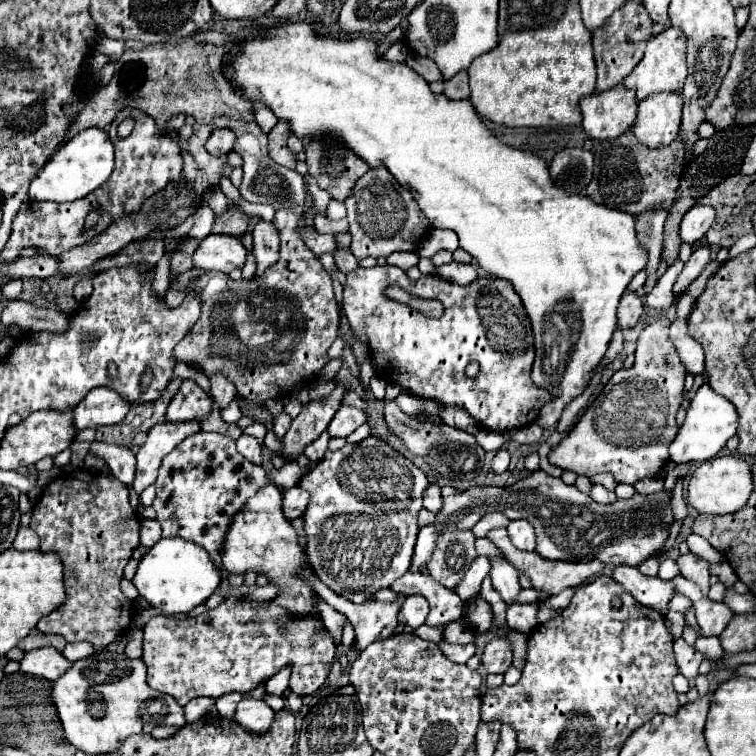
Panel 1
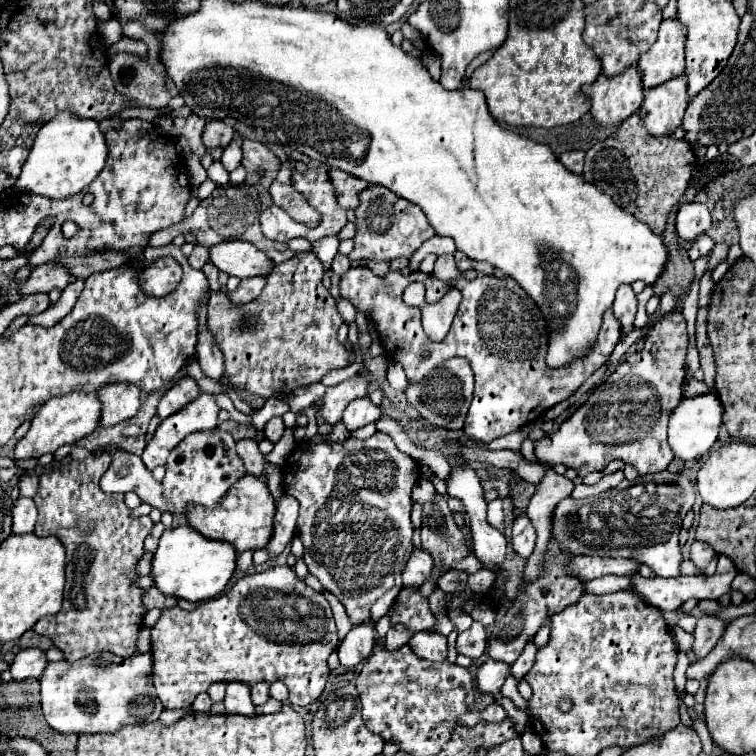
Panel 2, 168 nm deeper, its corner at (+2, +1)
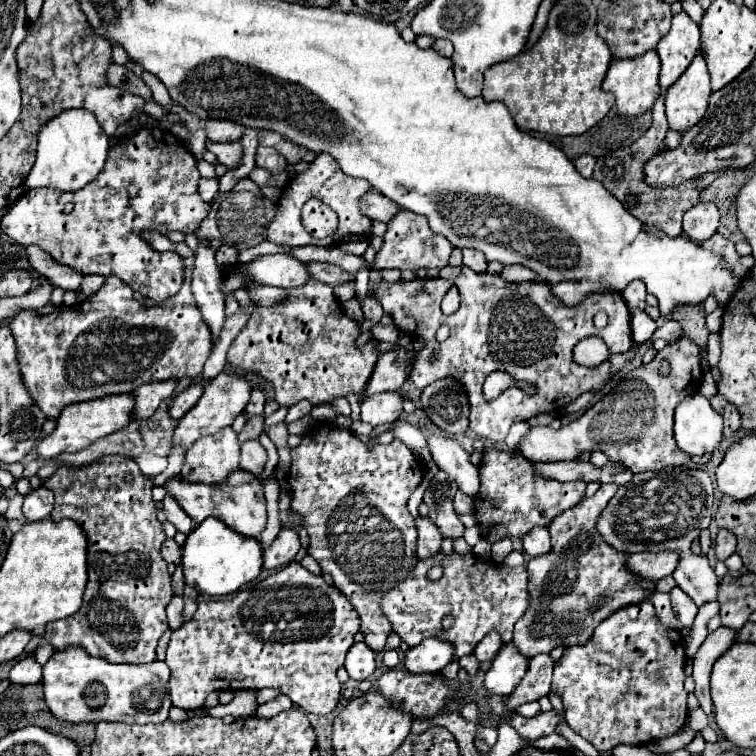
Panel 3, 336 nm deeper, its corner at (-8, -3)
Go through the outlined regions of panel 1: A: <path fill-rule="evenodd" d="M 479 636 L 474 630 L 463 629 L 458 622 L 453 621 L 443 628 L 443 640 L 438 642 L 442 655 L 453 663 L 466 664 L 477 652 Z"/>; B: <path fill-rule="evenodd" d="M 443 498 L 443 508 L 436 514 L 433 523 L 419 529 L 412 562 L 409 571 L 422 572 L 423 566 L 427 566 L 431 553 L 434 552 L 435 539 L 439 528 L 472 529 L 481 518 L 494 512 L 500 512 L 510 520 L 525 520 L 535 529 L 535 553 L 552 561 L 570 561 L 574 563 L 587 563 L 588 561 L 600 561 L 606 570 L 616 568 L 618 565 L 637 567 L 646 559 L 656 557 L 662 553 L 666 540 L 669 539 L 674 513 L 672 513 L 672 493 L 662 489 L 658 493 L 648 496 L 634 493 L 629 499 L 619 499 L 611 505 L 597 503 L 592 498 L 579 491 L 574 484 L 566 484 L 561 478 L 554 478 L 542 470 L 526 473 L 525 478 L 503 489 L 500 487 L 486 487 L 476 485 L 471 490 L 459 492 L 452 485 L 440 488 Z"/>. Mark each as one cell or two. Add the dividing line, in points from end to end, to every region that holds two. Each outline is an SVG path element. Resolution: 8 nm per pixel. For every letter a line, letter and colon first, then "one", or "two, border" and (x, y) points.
A: two, border (442, 640), (460, 644), (472, 642), (476, 645)
B: one

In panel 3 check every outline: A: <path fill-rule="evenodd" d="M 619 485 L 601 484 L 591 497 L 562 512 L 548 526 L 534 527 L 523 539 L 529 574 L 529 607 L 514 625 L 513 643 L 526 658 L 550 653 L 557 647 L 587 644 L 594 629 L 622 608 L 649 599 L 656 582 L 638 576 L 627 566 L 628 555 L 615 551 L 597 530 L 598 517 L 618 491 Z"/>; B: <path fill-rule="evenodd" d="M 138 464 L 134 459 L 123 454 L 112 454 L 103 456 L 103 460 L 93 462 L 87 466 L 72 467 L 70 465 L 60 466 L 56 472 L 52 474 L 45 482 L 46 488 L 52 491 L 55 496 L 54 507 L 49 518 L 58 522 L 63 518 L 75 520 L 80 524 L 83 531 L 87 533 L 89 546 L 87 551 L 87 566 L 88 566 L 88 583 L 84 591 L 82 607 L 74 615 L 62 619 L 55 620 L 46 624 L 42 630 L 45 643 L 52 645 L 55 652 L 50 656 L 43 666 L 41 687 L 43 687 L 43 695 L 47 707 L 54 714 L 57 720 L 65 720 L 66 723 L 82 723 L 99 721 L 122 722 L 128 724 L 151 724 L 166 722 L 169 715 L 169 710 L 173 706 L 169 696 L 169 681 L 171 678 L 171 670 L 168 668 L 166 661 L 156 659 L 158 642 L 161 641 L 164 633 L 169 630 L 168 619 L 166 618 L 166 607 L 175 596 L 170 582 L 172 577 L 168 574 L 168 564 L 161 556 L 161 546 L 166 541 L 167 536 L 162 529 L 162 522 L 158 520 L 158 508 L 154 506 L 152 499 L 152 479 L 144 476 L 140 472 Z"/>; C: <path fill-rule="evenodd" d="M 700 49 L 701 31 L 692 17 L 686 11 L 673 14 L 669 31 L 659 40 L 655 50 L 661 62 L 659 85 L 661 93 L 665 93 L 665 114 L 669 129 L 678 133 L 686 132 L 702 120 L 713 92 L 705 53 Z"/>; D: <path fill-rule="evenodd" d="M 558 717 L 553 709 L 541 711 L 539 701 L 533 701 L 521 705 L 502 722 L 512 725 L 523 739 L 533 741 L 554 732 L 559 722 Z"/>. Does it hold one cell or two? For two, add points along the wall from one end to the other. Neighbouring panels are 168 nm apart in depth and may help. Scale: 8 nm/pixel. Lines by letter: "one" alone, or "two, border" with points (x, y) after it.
A: two, border (547, 526), (550, 537), (550, 549), (541, 555), (528, 558)
B: two, border (55, 651), (70, 644), (80, 644), (92, 655), (113, 663), (144, 664), (156, 660)
C: two, border (699, 49), (685, 70), (665, 93)
D: two, border (541, 711), (531, 717), (515, 712)

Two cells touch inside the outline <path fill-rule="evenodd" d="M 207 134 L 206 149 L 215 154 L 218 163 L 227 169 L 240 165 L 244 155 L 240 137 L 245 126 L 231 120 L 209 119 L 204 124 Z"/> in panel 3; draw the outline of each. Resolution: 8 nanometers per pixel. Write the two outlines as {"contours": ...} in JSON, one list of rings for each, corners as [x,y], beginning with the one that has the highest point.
{"contours":[[[[209,119],[204,124],[207,139],[216,143],[228,143],[240,141],[245,126],[234,123],[231,120]]],[[[206,139],[206,149],[215,154],[218,163],[227,169],[233,169],[240,165],[244,155],[241,142],[216,143]]]]}

